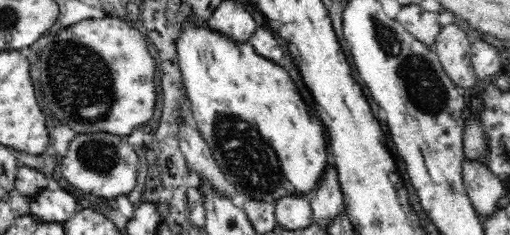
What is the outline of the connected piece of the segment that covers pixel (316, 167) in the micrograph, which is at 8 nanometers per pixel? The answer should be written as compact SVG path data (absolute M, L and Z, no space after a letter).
M185 19L185 23L183 23L181 35L179 35L179 39L177 39L177 55L184 89L188 96L187 101L190 111L195 118L196 125L203 139L211 148L215 161L219 164L223 174L225 174L225 178L235 187L236 193L257 200L264 199L265 201L276 202L278 199L281 199L281 197L285 197L285 195L299 194L308 196L308 194L321 183L323 173L325 173L325 167L328 165L327 135L325 135L326 132L323 130L323 124L321 125L321 123L319 123L319 117L315 113L309 112L309 109L305 106L305 102L301 98L300 92L295 86L295 82L293 82L289 73L284 68L275 61L257 55L254 52L254 47L252 47L248 41L245 41L245 43L236 43L236 41L227 37L224 33L217 33L214 29L209 29L206 27L206 23L196 25L192 19Z

